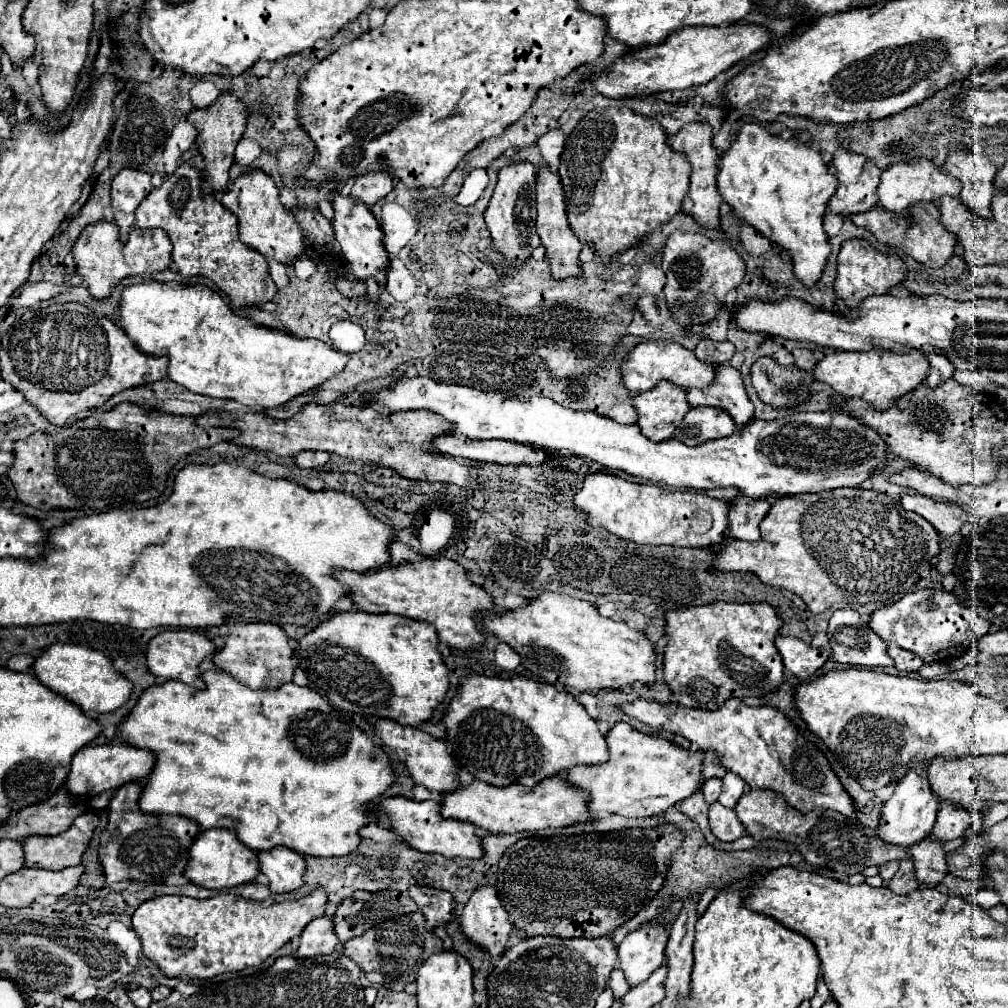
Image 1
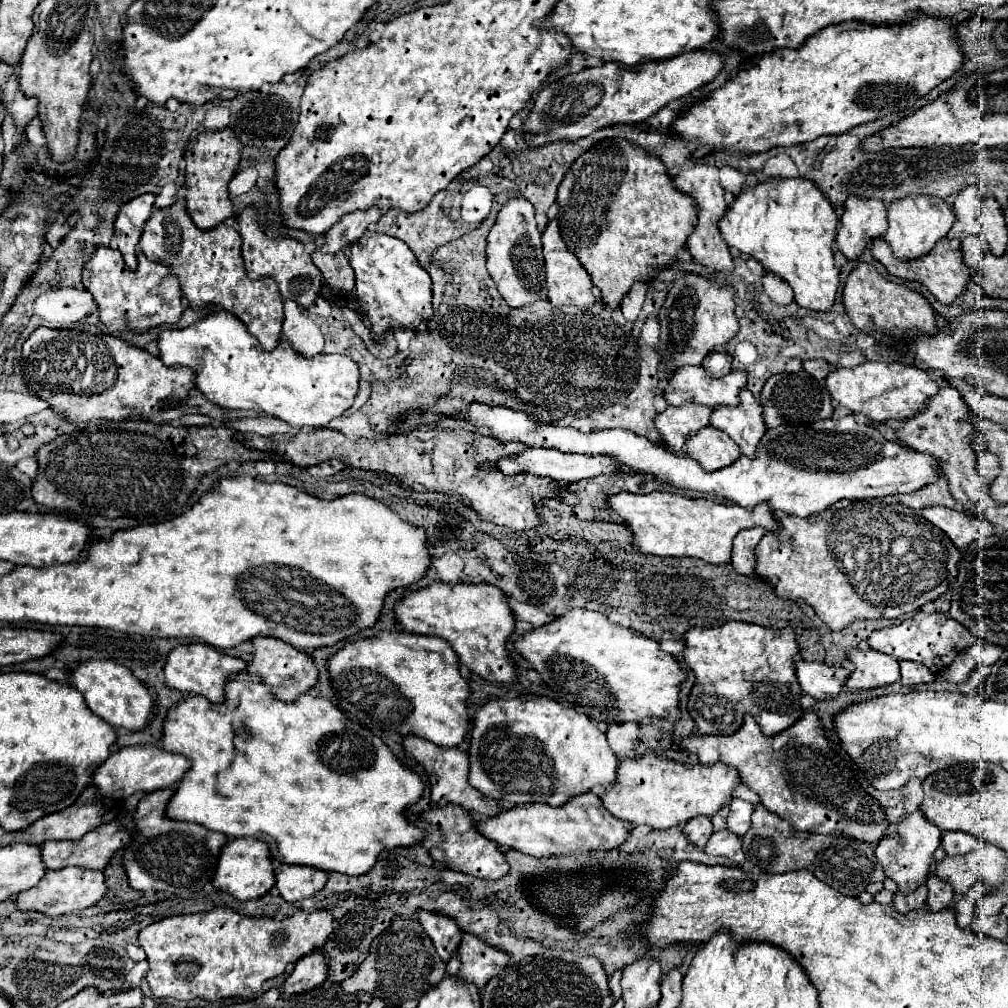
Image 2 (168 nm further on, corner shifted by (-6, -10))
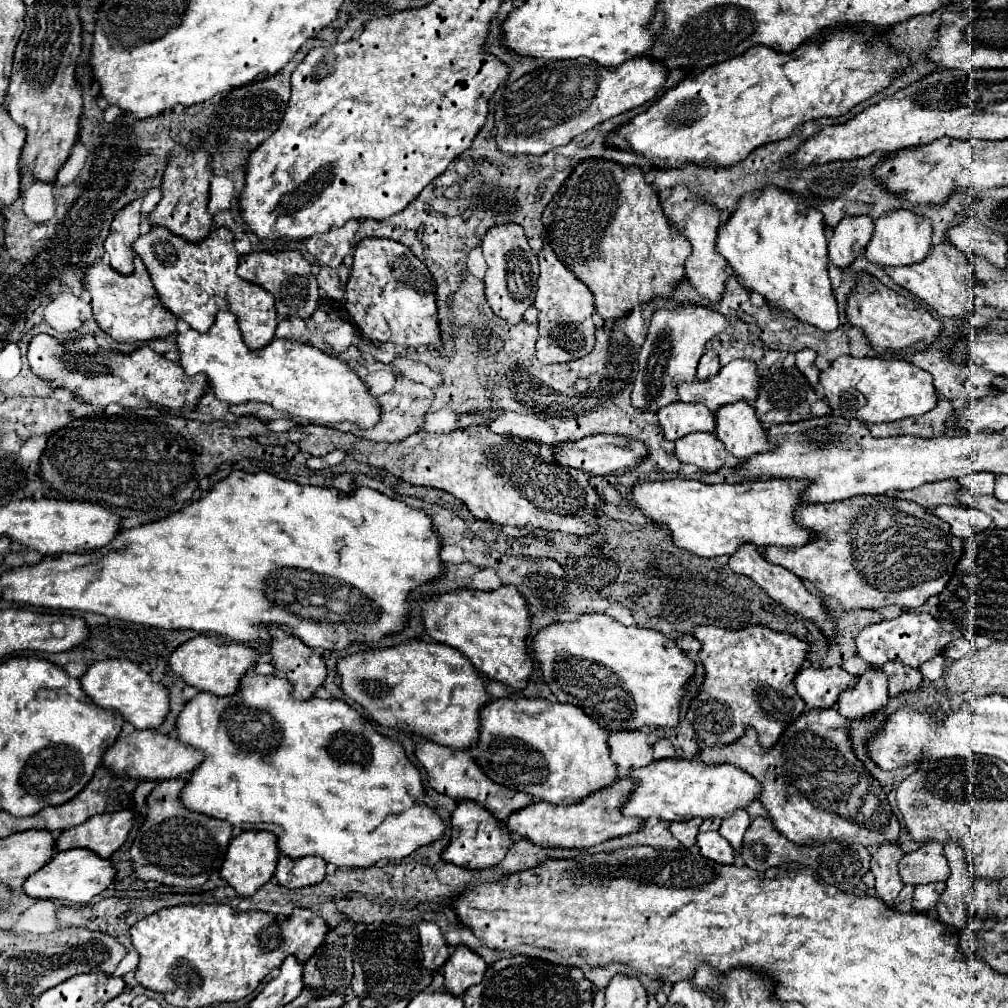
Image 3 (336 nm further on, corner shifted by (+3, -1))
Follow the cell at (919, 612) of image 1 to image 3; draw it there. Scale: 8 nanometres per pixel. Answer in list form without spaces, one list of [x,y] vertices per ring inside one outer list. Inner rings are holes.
[[[904,612],[894,620],[884,620],[872,626],[866,626],[856,636],[858,654],[874,668],[882,668],[888,660],[900,660],[912,668],[918,668],[922,662],[942,654],[946,644],[956,638],[954,632],[946,632],[942,624],[928,612]]]

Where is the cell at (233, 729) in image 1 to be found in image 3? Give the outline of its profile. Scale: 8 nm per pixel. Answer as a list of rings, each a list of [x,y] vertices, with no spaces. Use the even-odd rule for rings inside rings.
[[[248,672],[244,678],[240,678],[240,688],[232,696],[214,696],[206,692],[198,692],[192,700],[186,702],[184,710],[176,718],[176,730],[178,730],[178,740],[182,744],[188,744],[204,754],[204,762],[192,770],[190,780],[180,792],[180,802],[192,812],[200,812],[218,820],[228,822],[234,828],[244,828],[244,824],[260,824],[260,822],[270,822],[280,826],[280,840],[278,848],[282,854],[290,858],[304,858],[304,856],[320,856],[324,862],[334,864],[336,868],[368,868],[374,866],[378,860],[402,860],[408,854],[412,854],[416,848],[430,844],[438,840],[444,834],[444,824],[442,820],[434,814],[430,806],[424,804],[424,788],[422,788],[422,776],[416,770],[416,766],[406,758],[404,748],[380,736],[370,722],[360,718],[356,710],[352,710],[344,700],[336,698],[318,698],[312,696],[308,700],[294,700],[290,696],[292,684],[286,678],[278,676],[260,676]]]

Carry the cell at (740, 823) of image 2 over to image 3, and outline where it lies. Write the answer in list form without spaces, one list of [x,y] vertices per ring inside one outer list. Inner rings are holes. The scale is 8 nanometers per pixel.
[[[732,812],[732,816],[728,816],[728,820],[722,820],[720,826],[720,834],[734,846],[734,850],[740,850],[742,844],[742,836],[750,826],[750,816],[748,812]]]

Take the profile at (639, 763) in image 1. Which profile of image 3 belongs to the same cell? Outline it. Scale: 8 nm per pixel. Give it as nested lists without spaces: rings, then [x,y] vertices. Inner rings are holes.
[[[680,758],[654,760],[644,768],[632,768],[628,776],[636,782],[636,788],[622,806],[622,814],[638,818],[650,818],[650,816],[658,820],[662,818],[690,820],[694,816],[724,818],[736,808],[746,808],[746,804],[758,798],[762,790],[756,778],[752,778],[744,770],[736,770],[730,764],[708,766],[698,760],[680,760]]]

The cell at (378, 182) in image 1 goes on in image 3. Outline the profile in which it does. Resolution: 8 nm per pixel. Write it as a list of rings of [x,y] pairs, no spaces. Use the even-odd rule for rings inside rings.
[[[350,220],[344,224],[344,228],[334,228],[332,232],[324,234],[312,234],[310,240],[306,240],[306,250],[324,266],[340,266],[344,256],[350,252],[354,236],[358,232],[360,220]]]

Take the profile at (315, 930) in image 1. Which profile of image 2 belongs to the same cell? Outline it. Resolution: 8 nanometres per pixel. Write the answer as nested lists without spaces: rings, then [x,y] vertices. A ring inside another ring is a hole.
[[[311,951],[295,963],[293,973],[283,985],[283,997],[301,995],[323,985],[327,979],[327,961],[321,951]]]

